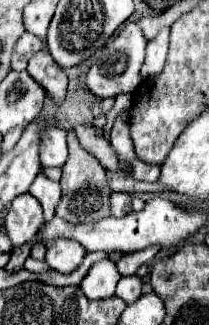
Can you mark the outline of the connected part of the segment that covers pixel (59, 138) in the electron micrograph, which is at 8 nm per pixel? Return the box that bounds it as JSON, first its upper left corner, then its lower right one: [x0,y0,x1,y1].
[40,128,68,166]

